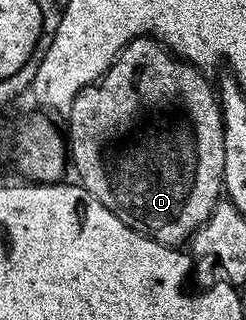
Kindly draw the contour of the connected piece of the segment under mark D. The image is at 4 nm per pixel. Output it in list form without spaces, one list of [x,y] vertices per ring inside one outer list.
[[[152,36],[137,37],[129,41],[127,47],[121,49],[121,53],[111,63],[104,77],[98,81],[92,81],[87,87],[83,87],[75,95],[71,107],[67,110],[69,117],[69,133],[67,129],[67,153],[71,158],[71,165],[77,168],[76,180],[84,185],[92,197],[99,199],[107,211],[111,211],[127,227],[131,227],[136,233],[142,233],[153,241],[164,245],[181,247],[192,238],[199,226],[213,214],[213,208],[223,197],[225,184],[225,120],[221,117],[221,102],[218,94],[209,86],[209,81],[204,72],[197,66],[181,60],[174,53],[169,52],[160,41]]]

